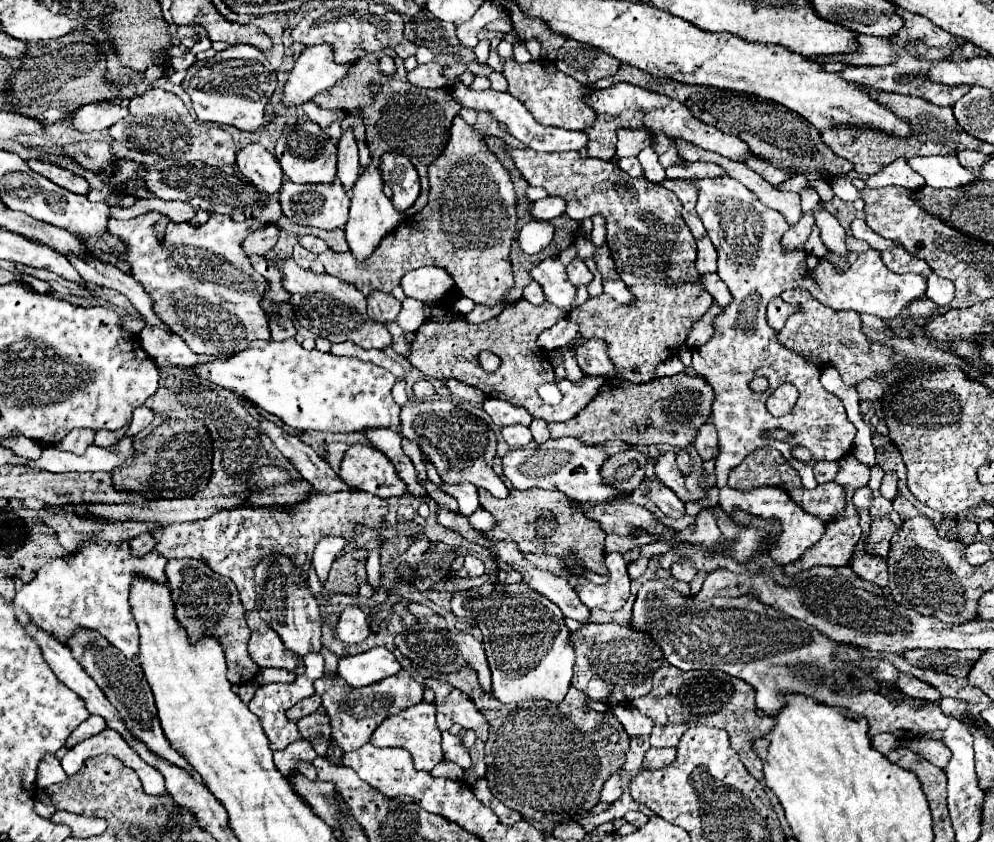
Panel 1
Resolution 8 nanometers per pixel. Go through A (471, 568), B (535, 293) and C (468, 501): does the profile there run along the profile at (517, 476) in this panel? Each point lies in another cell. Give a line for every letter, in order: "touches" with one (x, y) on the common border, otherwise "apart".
A: apart
B: apart
C: apart

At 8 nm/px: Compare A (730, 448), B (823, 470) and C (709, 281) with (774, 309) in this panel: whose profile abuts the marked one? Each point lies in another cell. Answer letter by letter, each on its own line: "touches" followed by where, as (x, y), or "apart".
A: touches (766, 314)
B: apart
C: apart

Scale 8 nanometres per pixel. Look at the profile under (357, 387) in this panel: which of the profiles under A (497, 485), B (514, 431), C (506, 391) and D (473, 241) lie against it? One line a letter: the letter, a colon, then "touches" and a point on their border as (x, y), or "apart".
A: touches (400, 419)
B: apart
C: apart
D: apart

